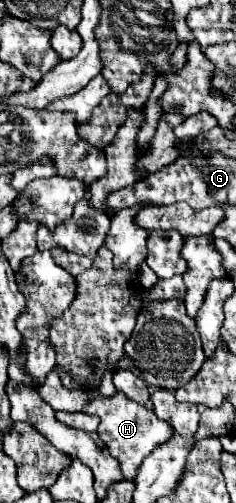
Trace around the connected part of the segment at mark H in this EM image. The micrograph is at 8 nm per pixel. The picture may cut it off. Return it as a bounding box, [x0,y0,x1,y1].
[82,391,174,481]

